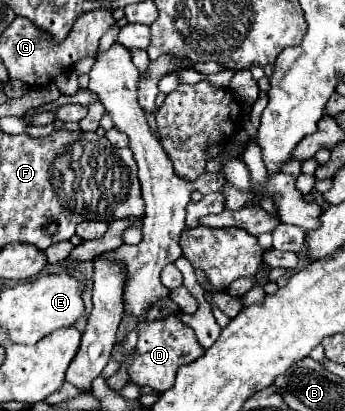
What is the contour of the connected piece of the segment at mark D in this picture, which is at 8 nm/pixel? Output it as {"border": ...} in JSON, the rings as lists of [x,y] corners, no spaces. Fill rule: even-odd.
{"border":[[[175,314],[155,320],[155,322],[139,322],[139,342],[137,342],[137,356],[129,366],[131,382],[139,386],[151,386],[159,394],[173,386],[177,368],[189,364],[205,354],[205,348],[199,344],[193,328],[185,326]]]}

